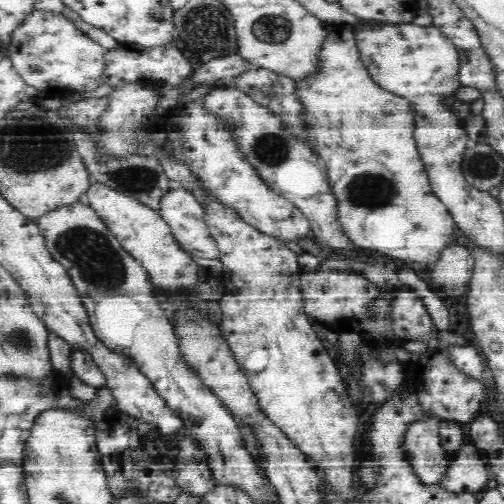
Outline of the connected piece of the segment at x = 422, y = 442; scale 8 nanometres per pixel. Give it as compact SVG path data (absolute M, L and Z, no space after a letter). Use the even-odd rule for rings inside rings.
M428 414L408 422L400 442L404 462L408 463L408 468L420 483L429 487L437 484L449 465L439 435L441 421L440 417Z

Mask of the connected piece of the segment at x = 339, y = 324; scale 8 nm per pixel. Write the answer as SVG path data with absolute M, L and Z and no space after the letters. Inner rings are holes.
M322 269L316 272L302 272L299 285L303 299L303 309L314 320L326 324L337 334L350 332L360 335L361 340L370 347L385 348L392 342L401 346L408 341L429 344L431 332L435 329L424 303L408 290L386 292L378 284L372 284L368 278L358 272ZM374 303L389 303L386 316L370 312Z

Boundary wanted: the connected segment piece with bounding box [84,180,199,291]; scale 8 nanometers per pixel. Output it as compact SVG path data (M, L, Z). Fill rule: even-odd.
M89 182L84 193L88 204L102 217L121 245L145 267L153 285L166 291L195 285L199 266L176 247L174 235L159 213L124 192L114 190L113 186L108 186L105 182Z

